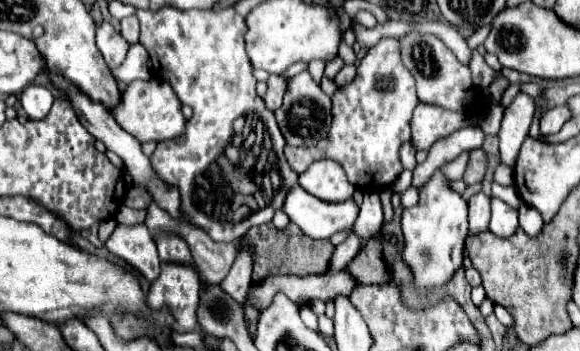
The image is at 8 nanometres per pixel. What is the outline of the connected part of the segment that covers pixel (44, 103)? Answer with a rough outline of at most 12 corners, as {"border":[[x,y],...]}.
{"border":[[28,86],[20,102],[30,120],[44,120],[52,108],[52,92]]}

